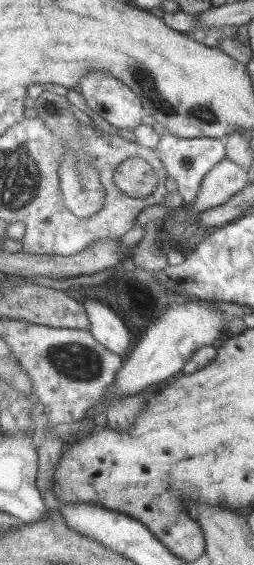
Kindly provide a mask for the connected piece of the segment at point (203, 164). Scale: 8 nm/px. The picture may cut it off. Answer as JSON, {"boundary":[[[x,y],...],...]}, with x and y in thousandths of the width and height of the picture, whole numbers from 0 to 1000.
{"boundary":[[[673,237],[626,241],[626,253],[614,260],[626,269],[626,283],[642,297],[657,301],[657,310],[697,326],[693,338],[709,343],[720,359],[764,354],[787,336],[795,319],[815,304],[886,280],[886,264],[874,246],[839,244],[705,244]]]}

